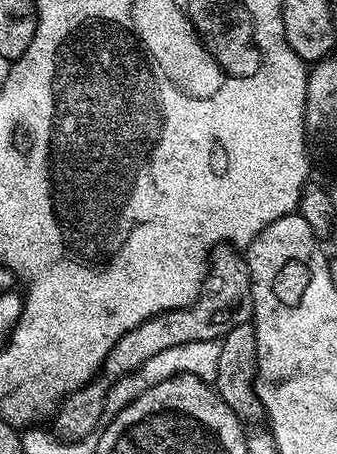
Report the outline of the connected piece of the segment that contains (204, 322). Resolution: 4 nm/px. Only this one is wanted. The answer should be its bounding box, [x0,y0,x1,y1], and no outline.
[104,244,253,380]

